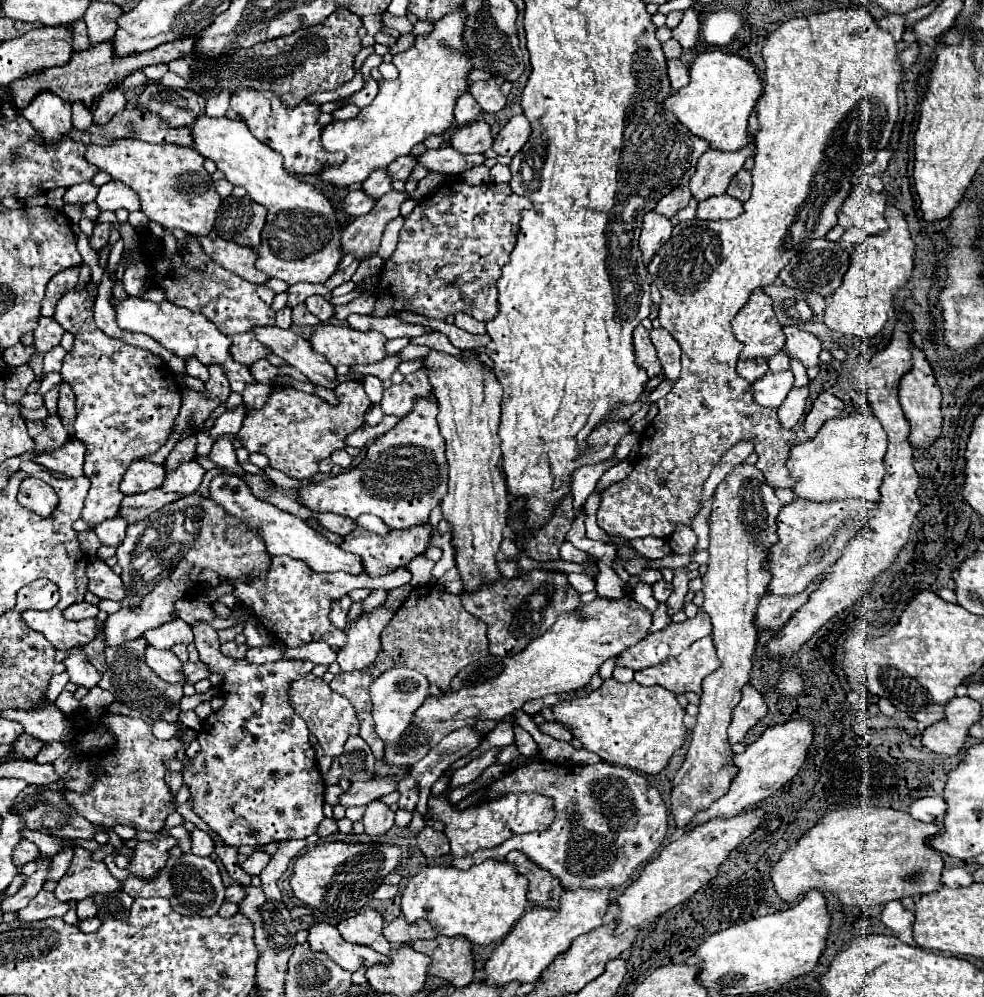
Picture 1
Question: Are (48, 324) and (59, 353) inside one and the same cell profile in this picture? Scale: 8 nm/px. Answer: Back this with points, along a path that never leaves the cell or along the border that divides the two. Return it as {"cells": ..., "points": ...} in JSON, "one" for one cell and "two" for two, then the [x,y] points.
{"cells":"two","points":[[43,377],[42,371],[45,354],[49,352],[49,350],[52,350],[53,348],[60,346]]}

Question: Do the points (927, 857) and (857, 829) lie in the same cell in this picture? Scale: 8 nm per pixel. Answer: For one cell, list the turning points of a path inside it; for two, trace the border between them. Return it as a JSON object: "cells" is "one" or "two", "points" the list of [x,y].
{"cells":"one","points":[[890,844]]}

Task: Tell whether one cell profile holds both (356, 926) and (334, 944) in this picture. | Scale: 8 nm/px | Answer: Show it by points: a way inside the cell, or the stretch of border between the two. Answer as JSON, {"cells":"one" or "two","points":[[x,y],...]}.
{"cells":"two","points":[[336,926],[341,936],[347,942],[364,944],[376,950],[379,954],[388,956]]}

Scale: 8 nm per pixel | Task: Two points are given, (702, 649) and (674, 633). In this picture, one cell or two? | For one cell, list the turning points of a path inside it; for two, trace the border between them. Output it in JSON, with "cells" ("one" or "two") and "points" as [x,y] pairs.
{"cells":"two","points":[[636,671],[666,662],[669,658],[674,658],[687,650],[687,648],[690,648],[691,644],[694,644],[697,640],[712,635]]}

